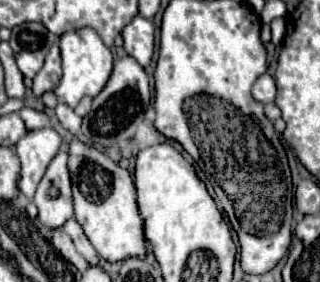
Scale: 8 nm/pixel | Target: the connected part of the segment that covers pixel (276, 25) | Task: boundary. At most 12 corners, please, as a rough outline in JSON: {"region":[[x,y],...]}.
{"region":[[284,18],[271,24],[271,42],[280,46],[286,34]]}

